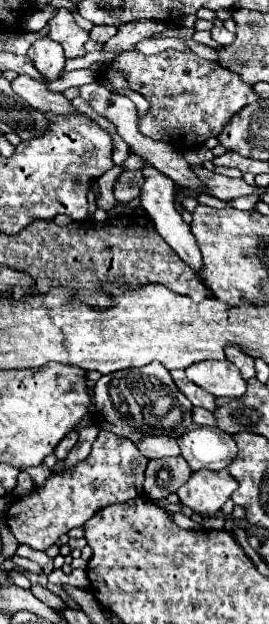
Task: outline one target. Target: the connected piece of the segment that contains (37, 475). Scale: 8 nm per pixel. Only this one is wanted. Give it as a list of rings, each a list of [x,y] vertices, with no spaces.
[[[39,464],[39,466],[33,466],[33,468],[25,468],[25,472],[31,476],[31,480],[33,480],[33,484],[37,488],[43,486],[43,482],[51,476],[51,470],[45,464]]]

